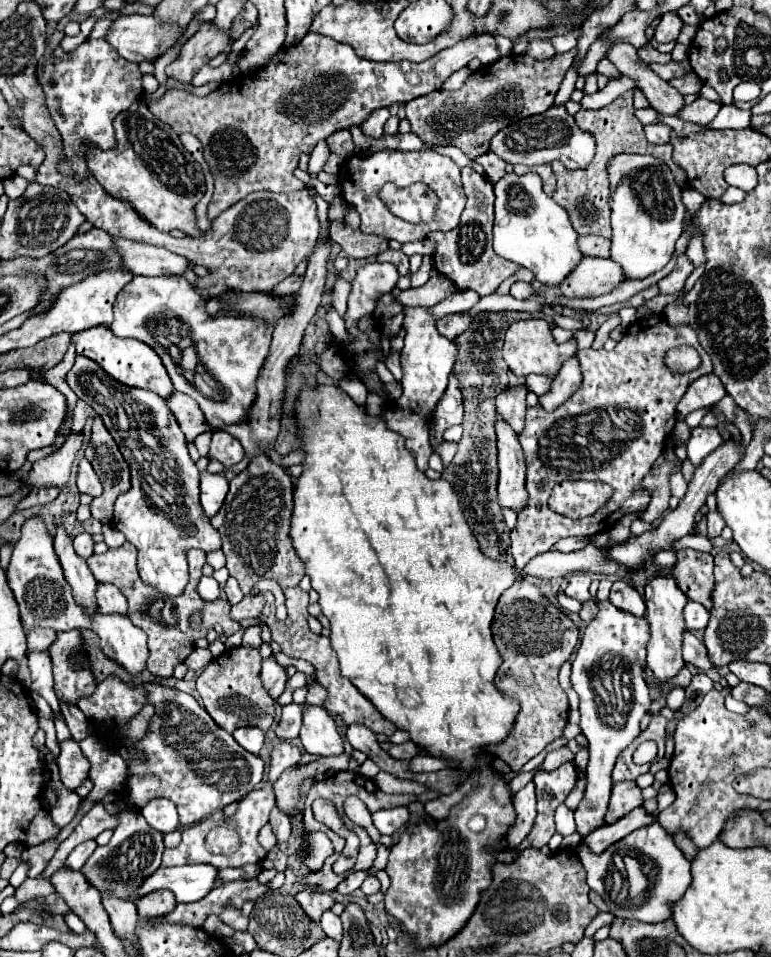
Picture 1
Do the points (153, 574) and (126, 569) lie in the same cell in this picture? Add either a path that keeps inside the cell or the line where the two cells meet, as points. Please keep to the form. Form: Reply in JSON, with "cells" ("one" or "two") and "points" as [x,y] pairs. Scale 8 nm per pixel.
{"cells":"two","points":[[126,540],[137,548],[137,567],[141,579],[151,587],[158,589],[163,595],[169,597],[182,595],[187,586],[188,561],[186,552]]}

